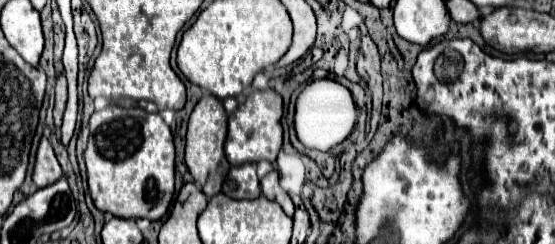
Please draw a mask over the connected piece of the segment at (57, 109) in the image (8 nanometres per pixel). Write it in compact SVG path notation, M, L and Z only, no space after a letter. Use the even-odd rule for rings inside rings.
M58 75L56 77L56 105L54 105L54 123L56 123L56 127L62 125L64 107L66 107L66 77Z

